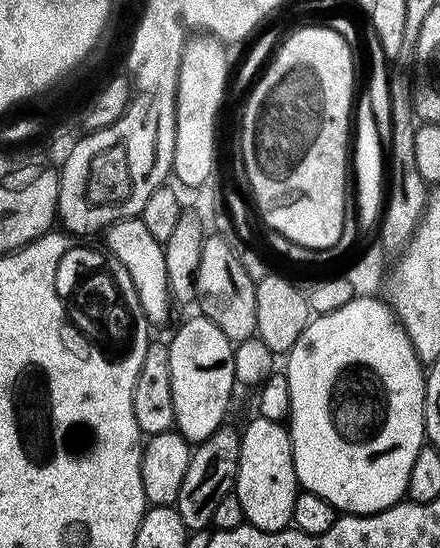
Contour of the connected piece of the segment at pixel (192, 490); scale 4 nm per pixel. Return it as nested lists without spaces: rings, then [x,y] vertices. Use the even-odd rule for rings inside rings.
[[[223,426],[191,451],[187,473],[184,474],[183,485],[174,505],[187,531],[205,531],[220,500],[233,491],[235,476],[239,470],[240,440],[241,435],[236,428],[234,430]]]

